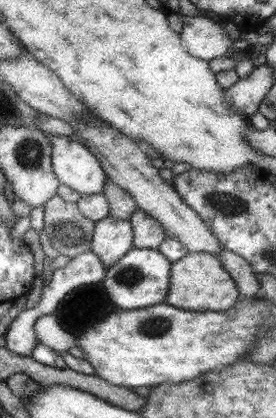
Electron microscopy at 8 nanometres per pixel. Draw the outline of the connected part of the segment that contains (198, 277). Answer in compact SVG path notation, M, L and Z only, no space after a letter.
M188 253L170 266L170 291L165 303L184 311L224 313L237 303L239 292L217 257L207 253Z

